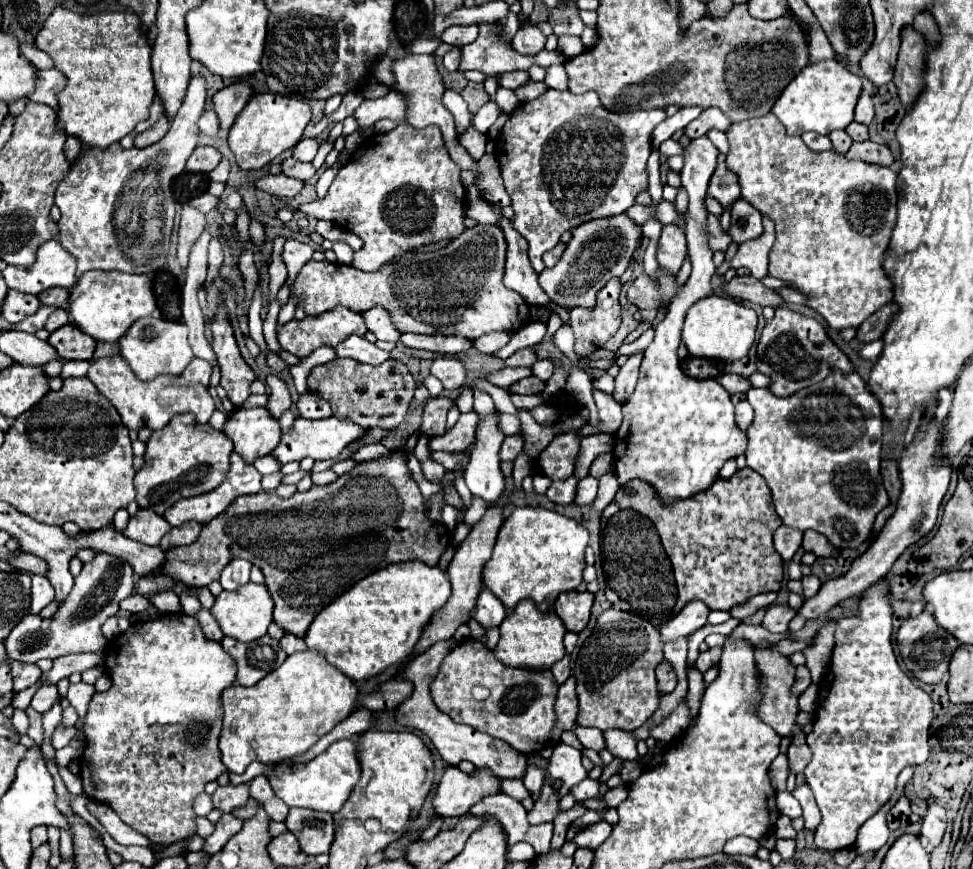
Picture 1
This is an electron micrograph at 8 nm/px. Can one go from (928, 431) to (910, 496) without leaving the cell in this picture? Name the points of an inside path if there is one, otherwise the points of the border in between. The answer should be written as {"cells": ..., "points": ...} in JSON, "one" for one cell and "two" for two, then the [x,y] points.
{"cells":"one","points":[[918,464]]}

